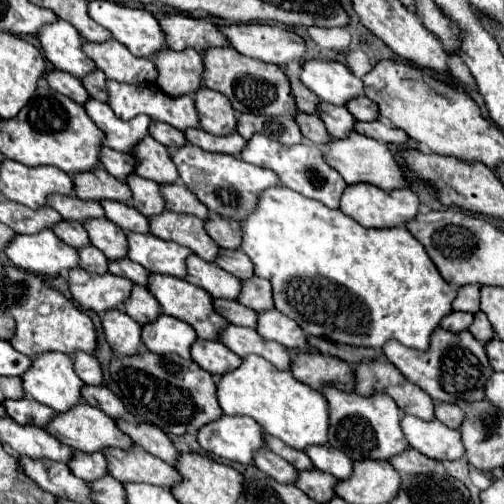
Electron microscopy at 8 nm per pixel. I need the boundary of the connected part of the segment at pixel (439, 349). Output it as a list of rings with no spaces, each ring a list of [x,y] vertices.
[[[438,327],[432,333],[432,345],[428,351],[408,349],[406,345],[400,345],[398,341],[388,341],[384,345],[386,359],[396,365],[396,369],[414,385],[422,387],[434,401],[454,403],[464,407],[472,401],[484,401],[484,385],[488,383],[488,377],[494,373],[486,355],[486,349],[480,341],[472,337],[472,333],[450,333],[442,327]]]

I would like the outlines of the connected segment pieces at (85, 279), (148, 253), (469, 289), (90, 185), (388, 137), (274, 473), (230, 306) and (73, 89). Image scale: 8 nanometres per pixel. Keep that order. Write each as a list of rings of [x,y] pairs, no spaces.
[[[72,269],[68,283],[74,301],[98,315],[122,307],[134,287],[134,283],[126,277],[116,277],[110,273],[96,275],[86,273],[84,269]]]
[[[128,233],[128,259],[140,263],[144,269],[152,273],[186,277],[186,257],[194,255],[190,249],[184,249],[172,241],[164,241],[154,235]]]
[[[466,285],[458,289],[458,297],[452,303],[454,311],[466,311],[466,313],[478,313],[480,311],[480,287],[478,285]]]
[[[104,167],[94,169],[92,173],[78,173],[74,175],[76,195],[84,201],[120,201],[130,203],[132,191],[124,181],[114,179]]]
[[[372,121],[372,123],[356,123],[356,131],[366,135],[366,137],[374,137],[376,141],[382,141],[382,143],[392,143],[392,145],[404,145],[410,141],[408,133],[384,123],[384,121]]]
[[[260,449],[254,457],[254,463],[260,471],[276,479],[278,483],[296,483],[298,471],[288,461],[284,461],[280,455],[272,453],[270,449]]]
[[[216,299],[214,307],[220,315],[224,315],[232,325],[242,325],[242,327],[256,327],[256,311],[240,305],[238,301],[226,301],[226,299]]]
[[[50,71],[50,73],[46,75],[46,81],[48,81],[48,85],[50,85],[54,91],[66,95],[68,99],[72,99],[72,101],[76,101],[76,103],[80,103],[80,105],[84,105],[84,103],[88,101],[88,91],[84,89],[82,81],[76,79],[76,77],[72,77],[70,73]]]

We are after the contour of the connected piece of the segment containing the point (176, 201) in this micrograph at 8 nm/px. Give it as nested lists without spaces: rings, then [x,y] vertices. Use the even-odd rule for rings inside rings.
[[[180,183],[164,185],[162,195],[166,199],[168,211],[176,209],[176,213],[194,215],[194,217],[200,217],[202,221],[208,219],[208,209],[204,209],[204,205],[200,205],[200,201],[196,201],[196,197],[192,197],[192,193],[188,193],[188,189],[184,189],[184,185],[180,185]]]

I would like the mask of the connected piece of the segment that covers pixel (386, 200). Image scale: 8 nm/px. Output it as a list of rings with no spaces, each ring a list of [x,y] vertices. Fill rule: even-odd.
[[[348,185],[348,189],[342,195],[340,201],[340,211],[354,221],[358,221],[362,227],[396,227],[396,225],[406,225],[418,215],[418,195],[410,189],[400,189],[400,191],[382,191],[374,185]]]

